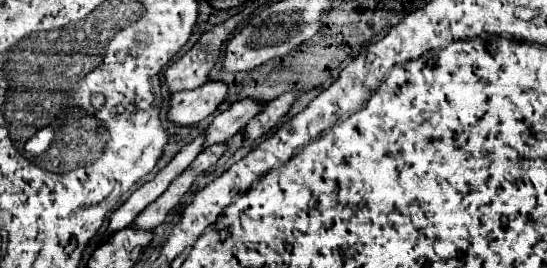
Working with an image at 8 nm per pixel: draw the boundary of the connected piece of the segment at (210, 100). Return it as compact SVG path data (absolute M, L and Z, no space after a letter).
M208 81L202 87L190 91L178 91L172 95L168 119L176 125L194 125L210 117L218 105L226 99L228 85L222 81Z

